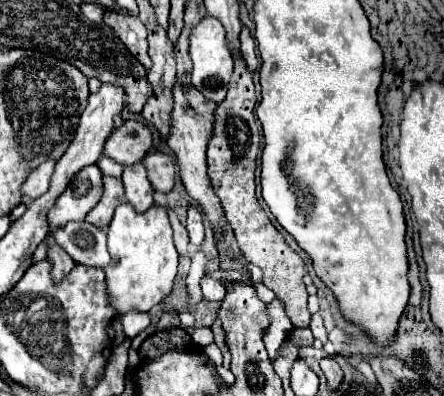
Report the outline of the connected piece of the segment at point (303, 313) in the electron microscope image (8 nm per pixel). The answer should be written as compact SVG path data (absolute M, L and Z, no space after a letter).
M239 61L239 63L235 63L235 71L233 71L231 81L229 81L229 93L217 105L217 111L215 111L215 133L213 133L213 139L211 139L209 149L207 149L209 177L211 177L211 183L213 183L219 199L221 199L221 203L223 203L225 215L227 215L227 219L235 231L235 239L237 239L241 255L263 271L263 283L277 295L277 299L281 299L285 303L287 317L291 319L293 327L309 327L311 313L307 311L307 297L309 295L307 295L307 289L303 283L303 275L305 275L303 259L299 257L299 253L295 253L285 243L283 235L273 227L271 219L261 209L261 205L255 197L255 175L253 173L255 173L255 159L257 159L257 151L259 151L259 129L255 123L255 115L253 115L255 105L257 105L257 99L255 99L255 89L253 89L253 81L251 81L251 71L245 67L245 61Z

